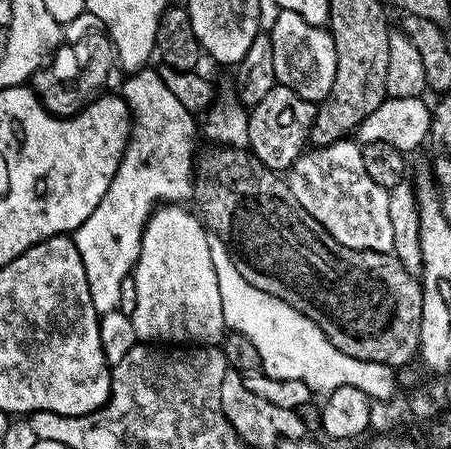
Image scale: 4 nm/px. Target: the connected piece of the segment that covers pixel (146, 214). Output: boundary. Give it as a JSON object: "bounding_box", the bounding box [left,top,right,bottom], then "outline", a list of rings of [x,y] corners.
{"bounding_box":[73,66,197,314],"outline":[[[144,66],[138,72],[132,72],[124,79],[123,87],[121,89],[123,100],[129,106],[131,111],[132,125],[131,125],[131,140],[127,143],[125,154],[121,158],[121,162],[117,166],[117,174],[113,174],[113,182],[109,182],[109,190],[105,190],[105,198],[101,198],[101,202],[97,206],[97,210],[93,210],[93,214],[89,214],[89,218],[85,218],[85,222],[79,228],[76,228],[73,233],[73,239],[77,250],[81,254],[81,262],[85,262],[85,278],[89,278],[89,294],[93,298],[93,306],[95,311],[102,314],[105,312],[114,312],[119,307],[121,302],[121,284],[125,278],[132,275],[135,270],[135,264],[139,261],[139,251],[141,250],[141,238],[143,231],[147,225],[147,220],[151,217],[151,213],[155,211],[160,202],[187,202],[193,196],[193,157],[195,152],[195,134],[197,138],[197,122],[195,126],[196,117],[185,108],[181,106],[181,101],[165,86],[162,81],[161,74],[154,67]]]}

